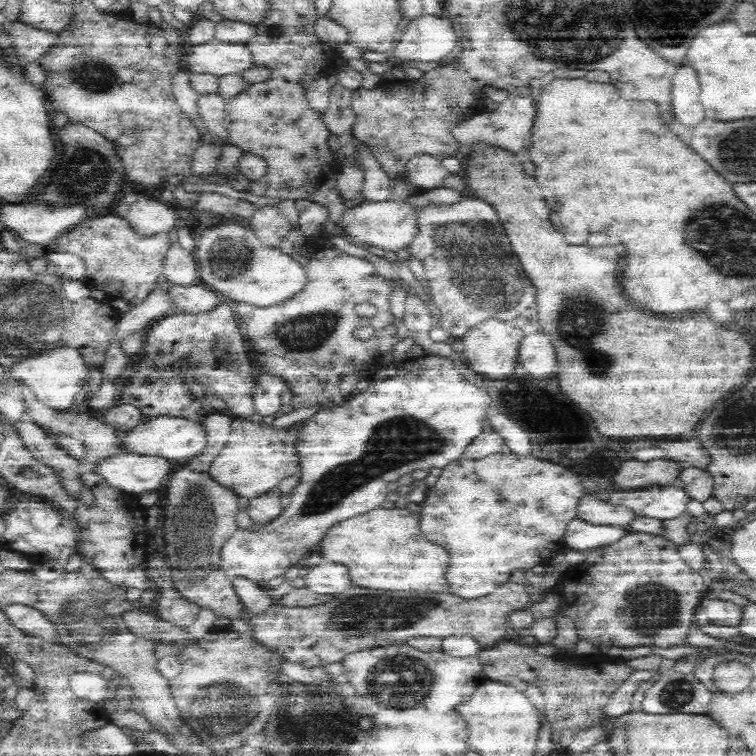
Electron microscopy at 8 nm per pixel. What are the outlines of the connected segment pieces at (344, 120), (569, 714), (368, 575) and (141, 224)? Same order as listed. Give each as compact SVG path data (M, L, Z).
M340 84L332 90L330 109L323 116L323 120L334 136L341 136L353 129L355 117L351 110L352 94L352 91Z
M513 636L491 647L482 648L478 653L488 678L502 680L506 676L514 676L540 690L544 696L545 720L550 724L552 742L562 750L570 746L575 734L592 726L602 716L604 707L616 690L638 672L630 660L616 656L609 650L590 654L588 658L586 655L571 656L564 650L558 650L552 656L544 656L536 647L519 644Z
M406 507L375 508L364 516L353 516L352 520L341 520L326 530L319 542L318 556L328 563L342 564L348 570L350 582L370 590L412 590L412 592L444 592L444 568L448 566L448 554L442 546L420 536L418 514L408 512Z
M141 196L131 205L125 219L142 236L154 236L160 232L174 233L177 220L174 208Z

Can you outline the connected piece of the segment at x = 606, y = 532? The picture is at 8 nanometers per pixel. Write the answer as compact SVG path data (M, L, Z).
M578 517L573 518L566 527L563 542L574 550L594 550L610 546L620 540L626 532L622 527L588 524Z

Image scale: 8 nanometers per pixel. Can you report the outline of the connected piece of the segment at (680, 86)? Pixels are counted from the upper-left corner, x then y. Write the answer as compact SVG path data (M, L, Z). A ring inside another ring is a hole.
M692 66L677 67L677 72L672 82L671 104L672 116L684 126L696 126L706 119L701 102L701 85L698 84L699 76L692 72Z

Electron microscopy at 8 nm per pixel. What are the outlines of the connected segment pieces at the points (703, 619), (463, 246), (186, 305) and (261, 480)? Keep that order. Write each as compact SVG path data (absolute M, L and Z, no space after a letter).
M701 597L699 605L698 612L695 612L698 624L736 627L740 622L742 607L734 602Z
M462 195L452 204L424 204L413 209L417 233L409 240L406 248L423 264L425 282L432 302L440 310L438 322L452 338L466 336L472 328L480 326L486 320L514 322L520 314L536 306L536 286L520 268L520 260L510 250L509 238L502 228L494 206L480 197Z
M201 283L190 286L173 285L168 294L172 312L212 312L226 301L219 293Z
M236 418L231 423L227 442L210 465L208 475L216 484L227 488L238 497L249 500L274 490L282 480L292 478L299 468L298 442L304 436L304 428L306 420L276 429L260 422L258 418Z

